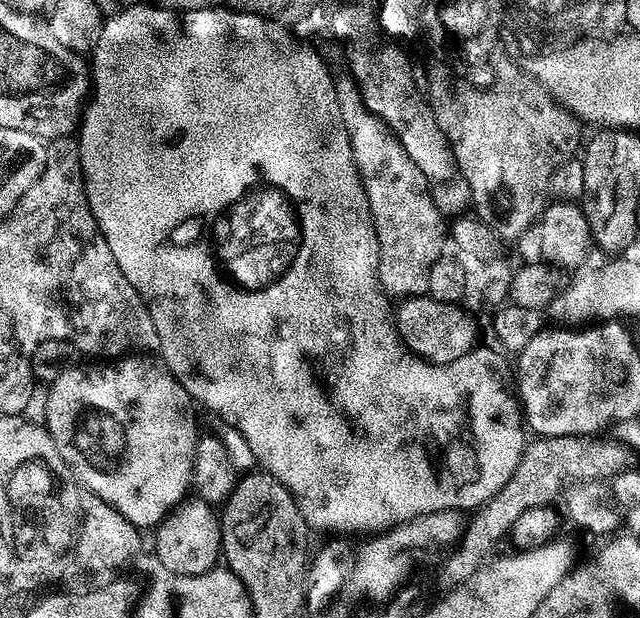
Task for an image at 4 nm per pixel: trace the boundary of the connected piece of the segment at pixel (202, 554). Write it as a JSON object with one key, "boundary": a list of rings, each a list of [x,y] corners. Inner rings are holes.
{"boundary":[[[185,498],[157,525],[157,560],[174,576],[210,572],[222,559],[221,521],[214,505],[200,498]]]}

